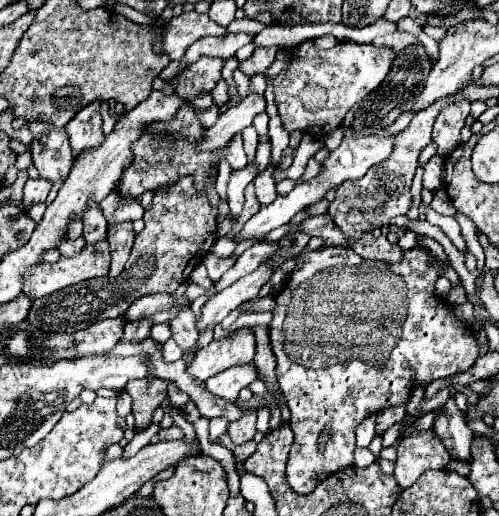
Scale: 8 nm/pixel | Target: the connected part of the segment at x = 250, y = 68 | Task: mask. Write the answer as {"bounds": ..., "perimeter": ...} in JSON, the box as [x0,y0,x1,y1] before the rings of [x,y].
{"bounds":[239,46,281,76],"perimeter":[[[269,46],[269,48],[257,48],[251,58],[239,62],[239,70],[245,74],[245,76],[255,76],[255,74],[267,74],[269,66],[273,64],[277,52],[281,50],[281,46]]]}

